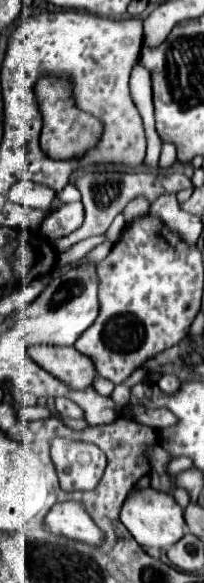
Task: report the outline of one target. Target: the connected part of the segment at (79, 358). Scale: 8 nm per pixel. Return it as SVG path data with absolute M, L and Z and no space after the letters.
M33 347L31 357L45 371L49 371L51 375L55 375L57 379L61 379L63 383L75 389L85 389L97 377L91 357L79 353L75 347L69 347L69 349Z

